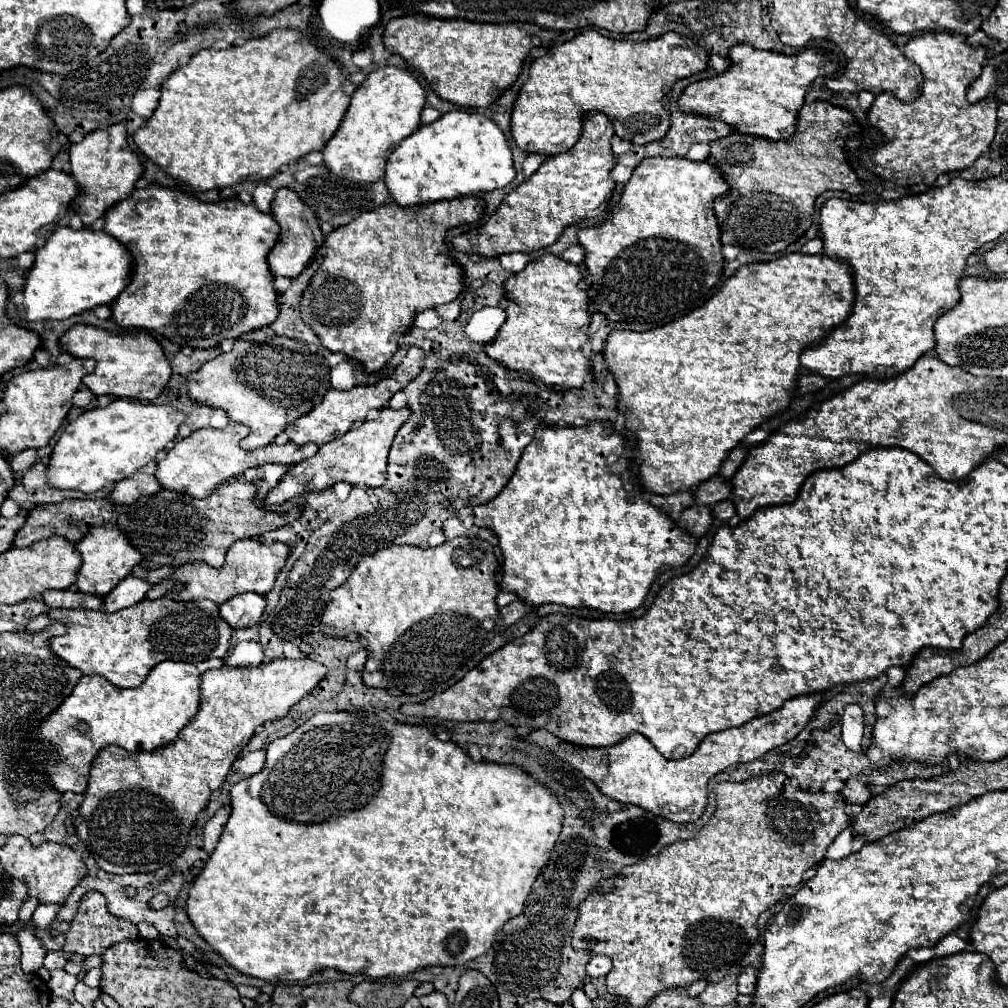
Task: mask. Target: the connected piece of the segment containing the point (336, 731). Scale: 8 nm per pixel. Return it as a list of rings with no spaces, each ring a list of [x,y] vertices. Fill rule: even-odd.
[[[359,710],[355,714],[351,712],[319,712],[315,714],[313,718],[309,718],[305,724],[301,724],[299,728],[295,728],[291,734],[279,738],[279,740],[273,740],[269,746],[267,746],[267,762],[265,762],[265,768],[251,776],[251,778],[245,778],[241,782],[237,782],[233,788],[231,788],[231,816],[229,816],[229,822],[225,824],[225,830],[221,834],[221,840],[215,848],[215,852],[211,854],[211,858],[207,860],[203,872],[199,874],[199,878],[195,880],[195,884],[191,886],[191,892],[189,892],[189,900],[187,900],[187,914],[193,922],[193,926],[197,928],[197,932],[233,966],[237,968],[239,972],[247,974],[247,976],[255,976],[255,978],[263,978],[267,982],[291,982],[291,980],[307,980],[313,972],[317,970],[323,970],[323,968],[335,968],[339,972],[347,972],[347,974],[367,974],[371,978],[383,978],[383,976],[405,976],[405,974],[411,974],[415,972],[417,968],[427,968],[427,966],[459,966],[459,964],[465,964],[481,954],[485,954],[491,944],[493,944],[493,938],[495,938],[495,932],[503,928],[503,924],[509,920],[509,918],[515,918],[519,916],[519,912],[523,912],[525,908],[525,902],[527,902],[527,896],[531,894],[531,886],[535,882],[535,878],[539,876],[541,868],[545,866],[545,862],[551,858],[551,852],[553,852],[553,846],[559,838],[559,832],[561,832],[561,826],[563,826],[563,806],[561,802],[549,792],[543,788],[543,784],[535,782],[535,778],[531,778],[529,774],[523,774],[523,770],[519,770],[519,766],[503,766],[503,764],[497,764],[497,762],[473,762],[455,742],[441,742],[431,730],[427,730],[425,726],[411,726],[411,724],[397,724],[397,722],[389,722],[389,720],[383,720],[379,718],[375,712],[371,710]]]

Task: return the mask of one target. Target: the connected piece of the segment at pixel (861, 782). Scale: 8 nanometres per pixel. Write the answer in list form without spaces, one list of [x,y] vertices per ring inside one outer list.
[[[849,778],[841,792],[849,804],[865,804],[873,796],[869,786],[871,782],[867,782],[865,778]]]

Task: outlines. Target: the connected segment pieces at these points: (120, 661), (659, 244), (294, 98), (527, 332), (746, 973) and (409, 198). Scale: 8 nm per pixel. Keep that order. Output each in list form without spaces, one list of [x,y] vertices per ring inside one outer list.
[[[159,598],[159,600],[141,600],[139,604],[133,604],[129,608],[123,608],[119,612],[91,612],[91,610],[49,610],[51,618],[59,620],[67,626],[65,636],[57,636],[51,640],[51,650],[63,658],[69,666],[79,668],[83,674],[99,674],[105,676],[109,682],[113,682],[119,688],[135,688],[141,682],[145,682],[147,674],[157,662],[163,660],[181,660],[197,664],[207,658],[223,658],[229,652],[231,642],[231,626],[219,618],[219,604],[199,600],[195,604],[191,602],[177,602],[171,598]]]
[[[645,158],[625,184],[611,218],[601,226],[581,228],[577,232],[579,244],[587,250],[583,262],[593,276],[591,296],[595,308],[613,322],[649,320],[651,326],[661,326],[707,302],[725,266],[713,202],[727,190],[727,180],[719,168],[709,162],[691,162],[687,158]]]
[[[277,28],[273,32],[269,32],[263,38],[251,38],[247,40],[243,46],[231,46],[227,50],[199,50],[189,64],[177,68],[161,86],[161,100],[159,106],[155,110],[155,114],[135,132],[135,144],[139,146],[139,150],[151,158],[155,164],[159,164],[169,176],[173,176],[175,180],[181,180],[185,184],[189,184],[195,192],[205,192],[211,188],[225,188],[225,186],[233,186],[237,182],[243,180],[267,180],[271,178],[281,166],[289,164],[291,160],[299,160],[305,154],[313,152],[313,150],[321,150],[325,146],[327,140],[333,138],[333,134],[337,132],[347,108],[349,108],[349,98],[351,94],[357,90],[357,84],[353,84],[347,76],[343,76],[343,68],[335,62],[335,58],[331,58],[329,54],[325,54],[323,50],[319,50],[315,46],[315,60],[313,60],[313,42],[309,38],[305,38],[299,30],[289,30],[289,28]]]
[[[543,254],[521,272],[511,274],[505,280],[509,300],[505,308],[507,320],[499,328],[497,338],[485,346],[487,356],[511,372],[527,370],[547,386],[571,390],[591,384],[589,358],[583,354],[583,346],[589,342],[587,328],[591,324],[591,310],[587,290],[579,288],[581,280],[581,268],[555,254]]]
[[[747,966],[741,974],[739,974],[739,978],[737,978],[737,990],[739,990],[739,994],[753,994],[753,990],[755,990],[755,980],[757,980],[757,970],[755,968],[751,968],[751,966]]]
[[[451,110],[403,138],[387,160],[385,184],[399,206],[427,204],[505,188],[515,178],[513,154],[503,130],[487,116]]]

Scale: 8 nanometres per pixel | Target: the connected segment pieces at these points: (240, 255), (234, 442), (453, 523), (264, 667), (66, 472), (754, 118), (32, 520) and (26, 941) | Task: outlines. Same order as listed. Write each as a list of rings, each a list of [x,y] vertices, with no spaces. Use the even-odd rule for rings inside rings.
[[[151,184],[147,188],[141,190],[133,190],[133,194],[121,202],[117,202],[115,206],[111,206],[111,210],[107,210],[105,214],[105,232],[111,234],[113,238],[117,238],[119,242],[123,242],[133,258],[135,258],[135,270],[133,270],[133,280],[131,284],[119,294],[119,298],[113,302],[111,310],[113,310],[113,320],[119,326],[137,326],[137,328],[147,328],[147,330],[155,330],[161,336],[169,338],[171,342],[179,344],[179,346],[191,346],[191,348],[213,348],[219,346],[223,340],[229,338],[239,338],[245,332],[253,332],[257,328],[269,326],[277,316],[279,316],[279,302],[277,302],[277,290],[273,286],[273,274],[269,270],[267,264],[267,254],[273,248],[273,244],[277,242],[279,236],[279,224],[275,222],[273,214],[265,214],[261,210],[257,210],[257,206],[251,204],[243,204],[239,198],[229,198],[229,200],[221,200],[221,202],[201,202],[195,196],[191,196],[185,190],[179,188],[167,188],[167,186],[157,186]]]
[[[229,424],[225,430],[215,430],[215,428],[195,430],[189,438],[183,438],[183,440],[175,442],[175,446],[167,452],[167,456],[157,464],[155,478],[167,490],[185,492],[185,494],[195,496],[195,498],[205,498],[205,496],[213,494],[219,484],[223,484],[229,478],[245,472],[247,468],[263,466],[267,462],[293,466],[293,464],[303,462],[305,458],[315,456],[315,452],[319,450],[319,446],[315,446],[315,444],[295,446],[293,442],[287,442],[285,446],[269,444],[269,446],[263,446],[263,448],[257,448],[257,450],[243,450],[239,446],[239,442],[247,436],[245,430],[247,428],[243,424]]]
[[[449,518],[449,520],[445,522],[445,536],[447,536],[447,540],[451,540],[451,538],[457,538],[457,536],[481,536],[481,538],[491,538],[491,536],[495,536],[495,534],[493,534],[489,528],[477,528],[477,526],[465,528],[459,518]]]
[[[305,658],[305,660],[271,660],[267,664],[259,664],[259,666],[245,666],[245,668],[233,668],[233,666],[223,666],[223,668],[217,668],[217,670],[211,670],[207,674],[203,674],[203,684],[201,684],[201,708],[195,716],[195,720],[183,728],[179,732],[179,736],[167,744],[167,746],[161,746],[153,752],[139,752],[139,754],[131,754],[123,748],[117,748],[117,746],[107,746],[99,752],[99,756],[93,760],[93,766],[91,766],[91,778],[89,778],[89,786],[87,786],[87,792],[85,792],[85,800],[81,802],[79,810],[77,810],[77,816],[75,816],[75,828],[77,828],[77,836],[81,838],[81,842],[85,844],[85,848],[89,850],[89,854],[95,858],[95,862],[105,870],[105,872],[111,872],[111,874],[137,874],[137,872],[155,872],[159,870],[161,866],[167,866],[171,864],[187,846],[189,846],[189,838],[191,838],[191,828],[197,820],[197,814],[207,806],[209,798],[211,798],[211,792],[221,788],[221,784],[225,782],[225,778],[229,776],[231,772],[231,766],[235,762],[235,758],[239,756],[239,752],[245,748],[245,744],[251,740],[253,732],[257,726],[265,724],[267,720],[275,720],[275,718],[283,718],[289,708],[293,704],[297,704],[305,694],[309,694],[327,674],[327,668]]]
[[[115,398],[105,408],[87,410],[67,424],[55,444],[47,468],[49,482],[55,488],[81,490],[85,494],[97,492],[111,482],[115,484],[151,462],[159,450],[171,446],[185,420],[187,414],[173,406],[141,404],[123,398]]]
[[[737,44],[731,48],[729,58],[731,66],[727,72],[689,84],[679,98],[679,108],[685,108],[691,114],[719,118],[737,132],[769,140],[787,140],[793,136],[809,86],[817,76],[829,76],[837,70],[837,64],[819,48],[807,48],[799,54],[783,54],[759,50],[749,44]]]
[[[103,498],[101,500],[65,500],[59,504],[41,504],[29,512],[29,518],[27,518],[23,530],[17,532],[13,546],[25,548],[37,540],[51,538],[51,536],[63,536],[69,542],[77,544],[89,532],[89,526],[107,524],[113,520],[113,516],[115,516],[115,504],[109,498],[105,498],[105,500]]]
[[[23,926],[17,932],[17,942],[21,944],[21,966],[25,972],[37,972],[43,966],[43,958],[47,954],[45,946],[37,938],[35,930],[29,926]]]

